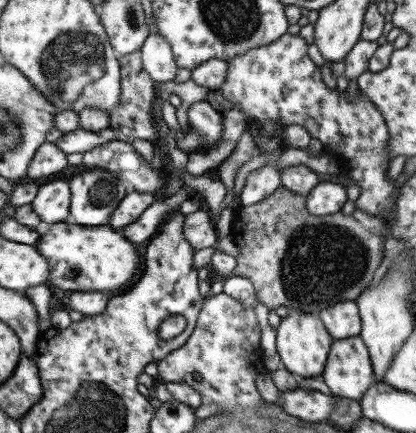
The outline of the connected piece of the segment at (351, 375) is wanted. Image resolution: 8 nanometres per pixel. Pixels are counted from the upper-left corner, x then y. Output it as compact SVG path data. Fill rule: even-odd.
M359 335L334 338L334 353L321 377L330 395L356 402L362 398L373 384L373 374L368 349Z

